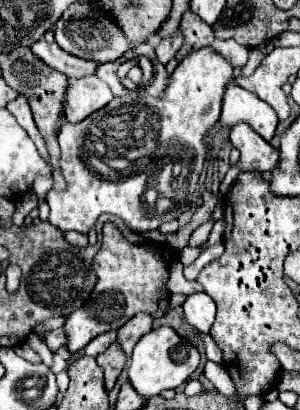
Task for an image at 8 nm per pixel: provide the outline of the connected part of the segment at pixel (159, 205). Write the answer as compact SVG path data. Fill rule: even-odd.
M201 48L179 62L161 98L113 98L105 108L93 112L85 120L63 124L59 130L59 164L67 182L67 192L47 192L47 204L51 208L49 222L59 230L77 230L87 236L101 214L119 216L131 232L151 232L179 218L191 206L205 160L203 136L219 120L223 90L231 78L231 64L213 48Z

